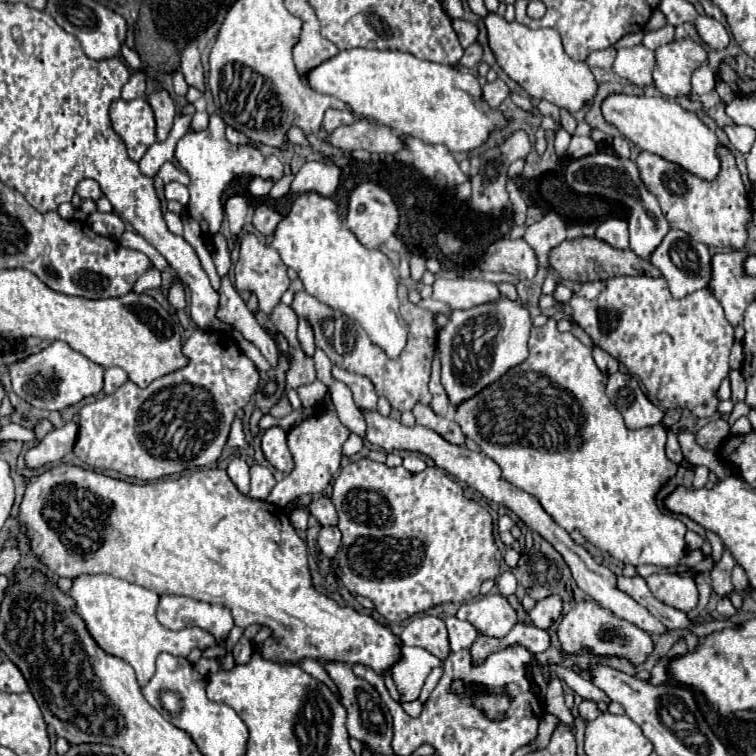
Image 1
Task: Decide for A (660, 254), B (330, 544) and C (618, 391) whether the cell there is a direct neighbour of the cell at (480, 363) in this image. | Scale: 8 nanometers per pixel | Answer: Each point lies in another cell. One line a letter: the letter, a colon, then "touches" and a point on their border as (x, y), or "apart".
A: apart
B: apart
C: apart

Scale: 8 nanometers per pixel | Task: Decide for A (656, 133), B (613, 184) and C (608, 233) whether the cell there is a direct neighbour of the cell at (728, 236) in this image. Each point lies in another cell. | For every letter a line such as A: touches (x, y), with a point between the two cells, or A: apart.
A: touches (686, 169)
B: touches (652, 195)
C: apart

